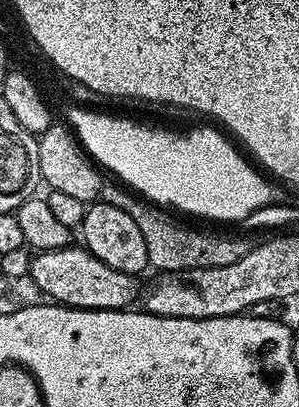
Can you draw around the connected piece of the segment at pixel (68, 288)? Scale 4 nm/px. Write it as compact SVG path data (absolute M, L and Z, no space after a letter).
M72 246L61 250L49 250L48 252L35 252L31 257L30 283L39 288L44 297L50 298L54 303L68 308L84 308L90 312L117 312L127 310L131 304L140 299L141 284L136 277L125 274L121 270L113 270L113 266L105 266L101 258L97 258L92 252L82 246Z

